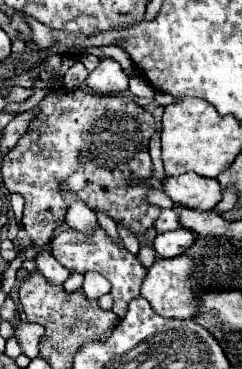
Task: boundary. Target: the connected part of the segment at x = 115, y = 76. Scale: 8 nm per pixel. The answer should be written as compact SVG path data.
M102 58L98 68L88 74L86 86L96 94L116 94L128 90L128 74L112 58Z

